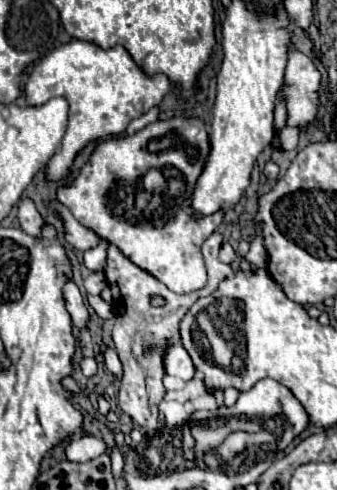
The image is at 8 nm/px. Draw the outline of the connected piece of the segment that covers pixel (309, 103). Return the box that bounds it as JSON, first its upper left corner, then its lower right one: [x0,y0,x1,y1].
[279,48,321,128]

